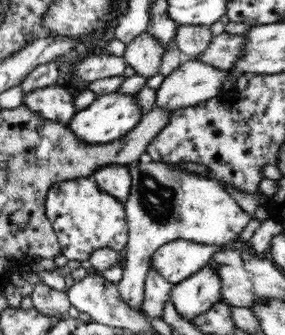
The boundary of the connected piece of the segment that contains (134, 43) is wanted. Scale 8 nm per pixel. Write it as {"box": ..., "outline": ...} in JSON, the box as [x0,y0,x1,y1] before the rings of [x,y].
{"box":[123,31,164,78],"outline":[[[145,31],[137,35],[129,44],[125,45],[123,57],[126,63],[135,69],[135,74],[137,74],[137,76],[150,78],[159,73],[163,54],[164,50],[161,41]]]}

